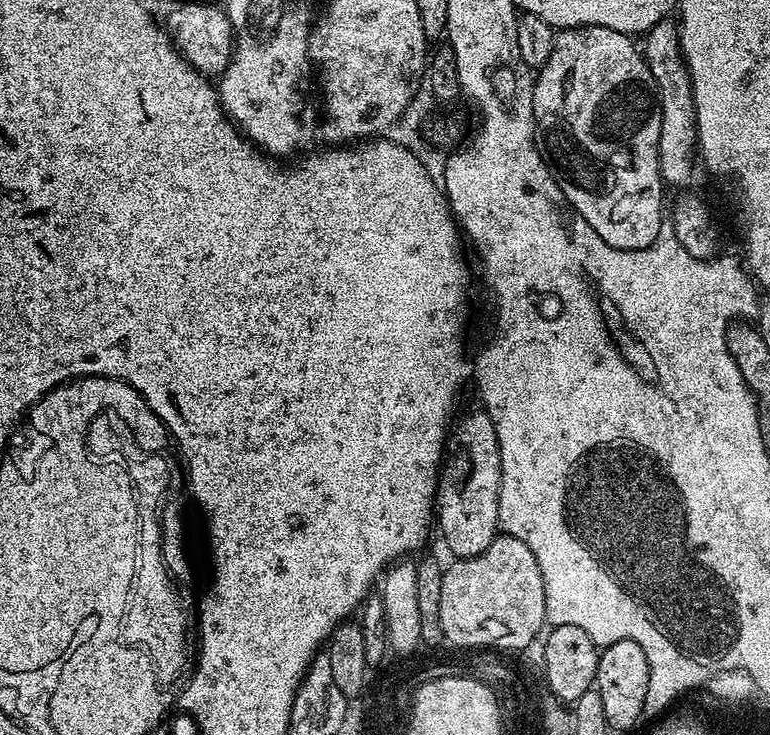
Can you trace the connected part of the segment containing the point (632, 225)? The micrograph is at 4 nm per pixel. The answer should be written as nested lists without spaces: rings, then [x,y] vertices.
[[[585,24],[583,28],[566,28],[556,32],[556,41],[554,50],[550,58],[541,67],[534,76],[532,93],[534,94],[534,110],[532,111],[532,121],[536,127],[536,147],[540,149],[540,157],[548,164],[548,169],[552,171],[553,178],[558,182],[562,194],[567,198],[569,204],[610,246],[618,250],[642,250],[650,246],[658,237],[660,237],[660,225],[665,223],[666,208],[664,212],[664,192],[666,185],[660,179],[659,174],[659,122],[660,122],[660,98],[657,93],[657,87],[648,64],[645,60],[645,53],[638,47],[631,35],[627,32],[610,30],[602,26]]]

